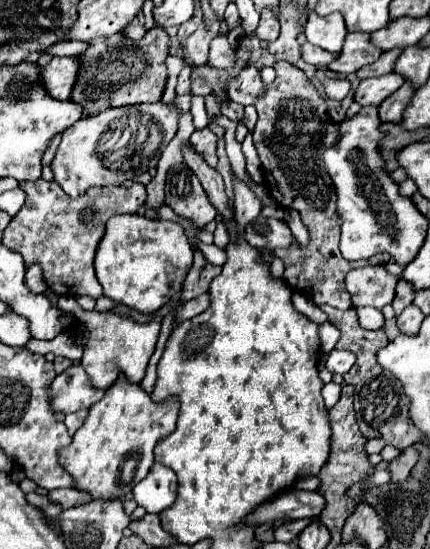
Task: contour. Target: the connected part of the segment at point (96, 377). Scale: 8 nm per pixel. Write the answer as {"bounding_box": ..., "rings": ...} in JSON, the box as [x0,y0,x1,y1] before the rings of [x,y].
{"bounding_box":[57,296,161,389],"rings":[[[59,296],[57,305],[63,311],[74,313],[76,319],[89,327],[89,341],[85,345],[81,367],[85,367],[93,387],[107,389],[117,379],[119,369],[129,377],[131,383],[139,383],[143,379],[147,363],[155,351],[155,343],[157,343],[159,329],[161,329],[161,319],[155,319],[143,325],[143,323],[133,321],[131,317],[121,317],[117,313],[83,311],[73,297]]]}

